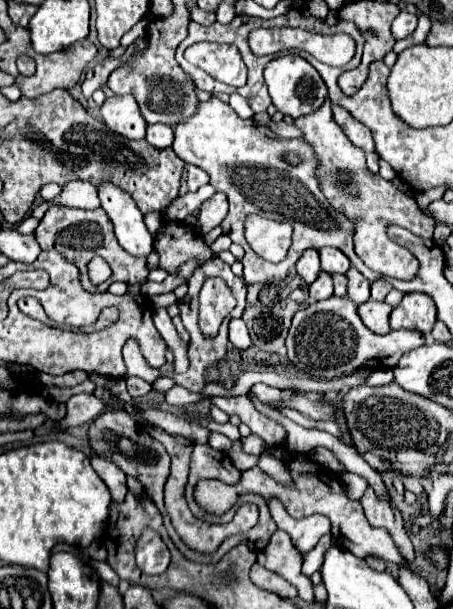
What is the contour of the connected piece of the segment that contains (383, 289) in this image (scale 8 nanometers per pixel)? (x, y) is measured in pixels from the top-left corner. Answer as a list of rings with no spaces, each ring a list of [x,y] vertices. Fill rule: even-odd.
[[[383,278],[375,280],[371,284],[371,300],[385,300],[385,296],[391,292],[391,288],[393,286],[387,280],[383,280]]]

